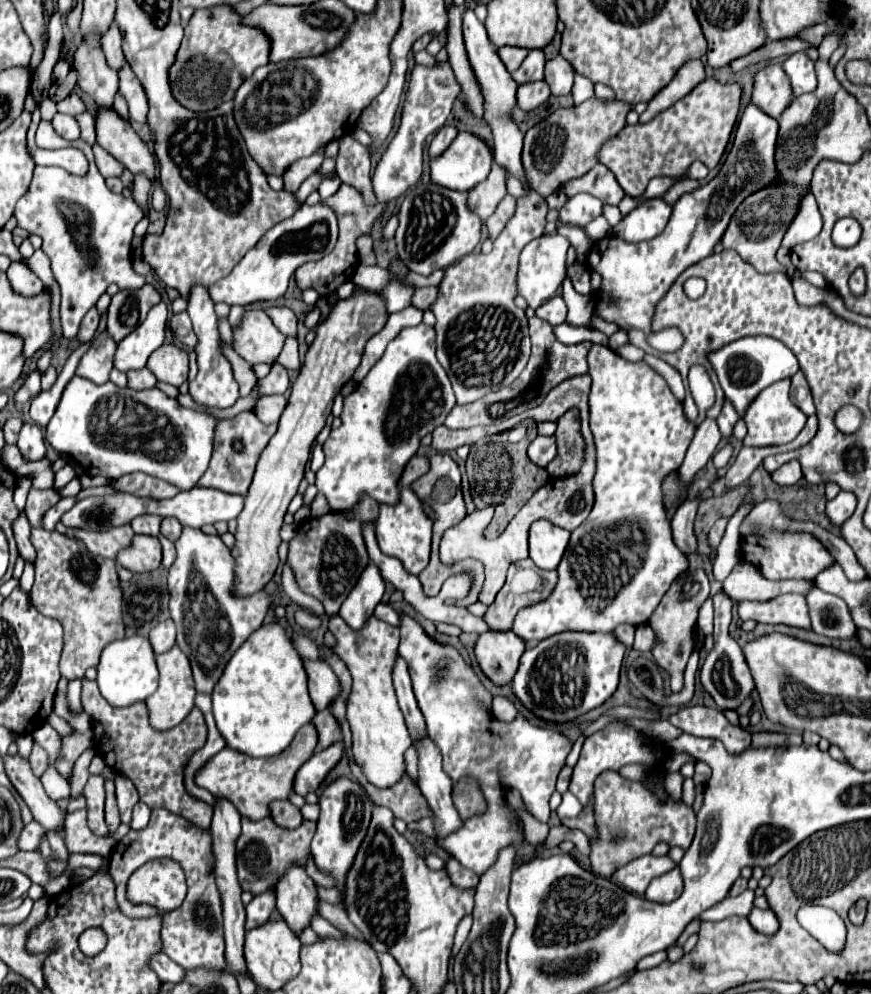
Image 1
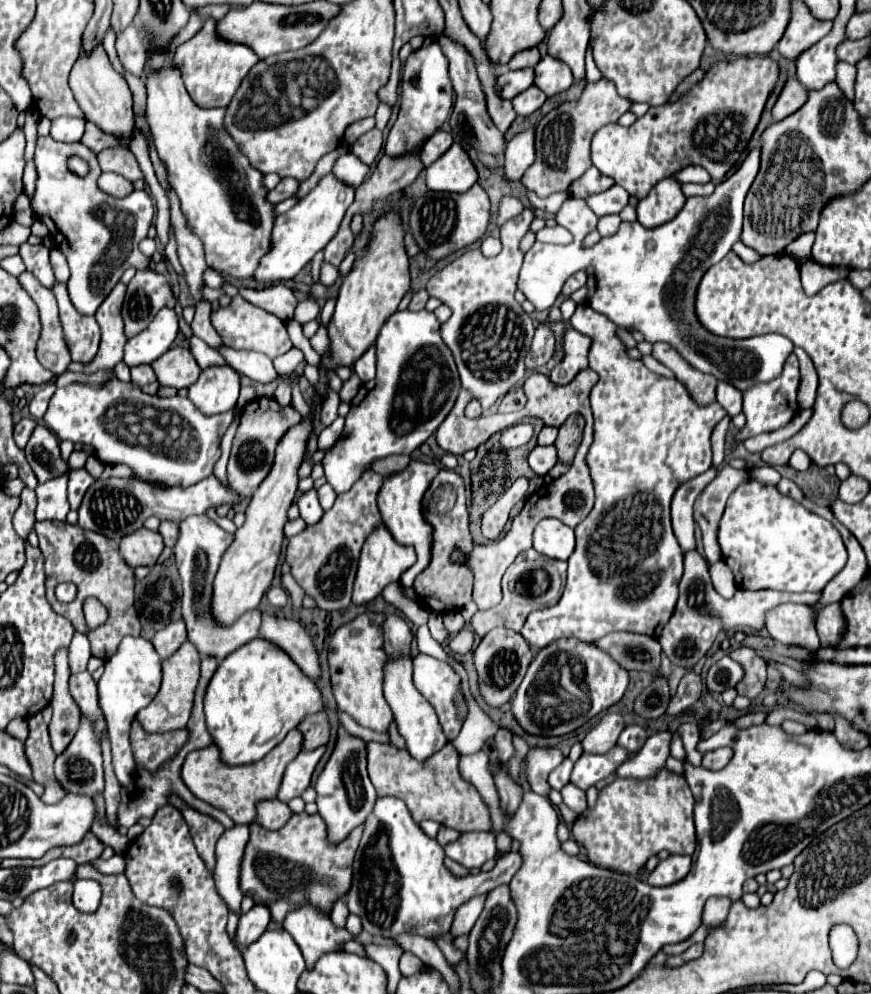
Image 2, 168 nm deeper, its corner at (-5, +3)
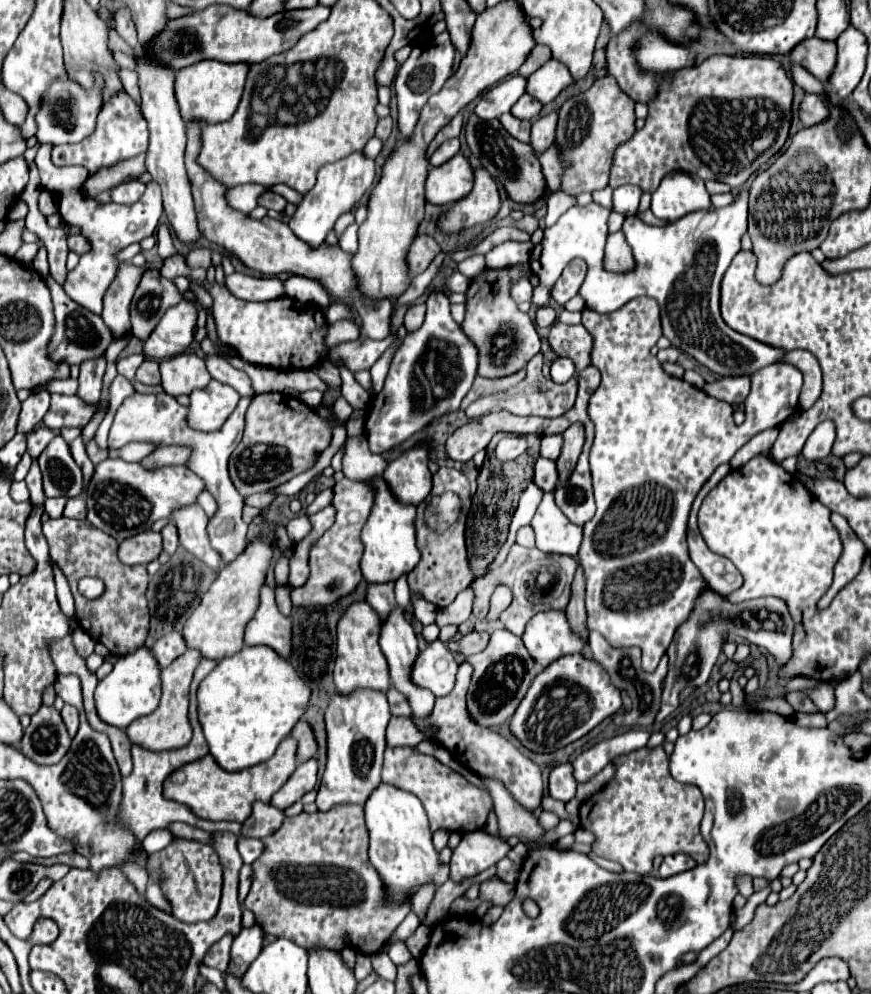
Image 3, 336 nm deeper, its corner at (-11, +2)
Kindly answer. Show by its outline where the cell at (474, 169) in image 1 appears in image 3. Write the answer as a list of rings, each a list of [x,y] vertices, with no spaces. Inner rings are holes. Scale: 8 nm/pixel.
[[[456,155],[440,167],[432,167],[426,179],[426,199],[446,205],[466,197],[474,185],[474,169],[464,155]]]

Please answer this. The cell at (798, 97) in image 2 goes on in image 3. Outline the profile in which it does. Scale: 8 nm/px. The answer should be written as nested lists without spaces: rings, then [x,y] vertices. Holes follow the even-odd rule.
[[[806,93],[800,107],[798,107],[798,117],[800,117],[802,125],[810,127],[810,125],[816,125],[816,123],[824,121],[828,117],[828,109],[824,107],[824,103],[816,95]]]

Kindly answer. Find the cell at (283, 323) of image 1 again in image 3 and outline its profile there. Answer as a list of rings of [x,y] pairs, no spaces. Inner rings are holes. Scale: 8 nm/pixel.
[[[232,273],[226,277],[226,287],[232,295],[246,301],[272,301],[286,297],[284,281],[280,277],[250,277],[242,273]]]

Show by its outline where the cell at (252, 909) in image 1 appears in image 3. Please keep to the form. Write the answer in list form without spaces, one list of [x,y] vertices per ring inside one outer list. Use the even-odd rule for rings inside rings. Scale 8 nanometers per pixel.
[[[254,923],[252,927],[242,927],[240,933],[234,937],[232,943],[232,965],[228,973],[234,977],[242,977],[248,969],[248,965],[258,957],[260,949],[262,949],[262,939],[264,939],[264,931],[258,923]]]

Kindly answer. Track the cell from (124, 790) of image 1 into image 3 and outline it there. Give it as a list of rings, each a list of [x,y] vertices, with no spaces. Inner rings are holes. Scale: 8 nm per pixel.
[[[142,645],[134,653],[120,657],[112,673],[98,683],[94,699],[98,715],[104,723],[114,725],[118,729],[126,729],[134,719],[148,715],[158,707],[162,681],[160,681],[160,665],[154,659],[156,659],[154,653],[146,645]]]

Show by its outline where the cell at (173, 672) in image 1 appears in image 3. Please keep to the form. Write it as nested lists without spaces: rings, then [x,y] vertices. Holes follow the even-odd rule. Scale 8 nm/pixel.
[[[188,649],[184,655],[180,655],[172,665],[162,669],[162,699],[160,705],[154,713],[148,717],[138,717],[132,721],[132,725],[126,729],[126,735],[132,743],[142,745],[144,749],[150,751],[164,751],[164,749],[174,749],[174,747],[184,747],[192,739],[192,727],[188,721],[188,689],[192,683],[192,675],[196,667],[200,665],[202,655],[200,651]]]

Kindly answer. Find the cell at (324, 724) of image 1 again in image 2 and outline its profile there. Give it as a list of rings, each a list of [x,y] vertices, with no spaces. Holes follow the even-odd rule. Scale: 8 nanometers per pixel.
[[[316,712],[312,716],[306,716],[300,724],[298,730],[302,732],[302,750],[316,750],[318,746],[324,746],[330,736],[330,726],[326,712]]]

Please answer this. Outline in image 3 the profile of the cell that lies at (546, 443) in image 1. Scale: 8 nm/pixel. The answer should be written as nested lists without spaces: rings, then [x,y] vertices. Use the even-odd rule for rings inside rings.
[[[538,457],[536,459],[536,465],[534,465],[534,483],[538,487],[542,487],[544,491],[550,491],[556,487],[558,483],[558,473],[556,473],[556,463],[554,461],[548,461],[544,457]]]

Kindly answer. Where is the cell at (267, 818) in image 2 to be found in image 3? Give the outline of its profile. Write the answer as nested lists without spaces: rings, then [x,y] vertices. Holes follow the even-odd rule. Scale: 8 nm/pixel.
[[[256,801],[252,805],[252,815],[242,823],[242,835],[244,837],[268,837],[272,833],[276,833],[276,829],[280,829],[282,821],[284,821],[284,811],[276,809],[270,803],[260,803]]]

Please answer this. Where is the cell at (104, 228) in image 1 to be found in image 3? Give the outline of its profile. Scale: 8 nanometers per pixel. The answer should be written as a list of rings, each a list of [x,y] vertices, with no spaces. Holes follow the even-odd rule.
[[[42,145],[36,155],[36,165],[40,171],[42,187],[50,193],[56,193],[58,213],[62,215],[66,225],[76,225],[80,229],[82,237],[86,237],[88,243],[92,245],[92,249],[80,257],[80,263],[76,265],[76,269],[68,273],[64,291],[68,293],[68,297],[72,301],[76,301],[84,309],[100,315],[102,313],[102,297],[104,297],[108,285],[114,281],[116,269],[120,265],[116,255],[124,247],[128,247],[132,243],[140,243],[144,237],[150,237],[154,233],[154,229],[158,227],[158,219],[162,215],[162,193],[160,193],[158,183],[150,181],[146,187],[146,193],[132,207],[126,207],[126,205],[118,207],[114,203],[106,203],[106,205],[98,203],[96,199],[90,199],[88,195],[82,195],[82,191],[80,191],[84,181],[90,175],[88,169],[84,169],[80,165],[58,167],[52,163],[50,151],[52,151],[52,145]]]

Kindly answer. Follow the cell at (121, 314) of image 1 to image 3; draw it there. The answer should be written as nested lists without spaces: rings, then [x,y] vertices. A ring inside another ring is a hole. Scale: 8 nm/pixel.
[[[148,269],[136,289],[130,307],[132,335],[140,341],[148,339],[152,329],[158,325],[166,309],[178,305],[182,295],[178,293],[174,281],[164,279],[158,269]]]

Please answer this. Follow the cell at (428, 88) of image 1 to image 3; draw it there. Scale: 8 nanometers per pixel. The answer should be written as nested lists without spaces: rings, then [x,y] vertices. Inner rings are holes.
[[[444,31],[444,33],[440,33],[432,39],[416,45],[412,49],[410,57],[400,65],[396,81],[394,81],[394,89],[396,89],[396,95],[398,95],[398,129],[400,129],[400,139],[402,141],[412,137],[414,127],[416,127],[418,117],[420,117],[420,109],[452,77],[452,73],[454,73],[454,53],[456,51],[450,43],[450,37]]]

